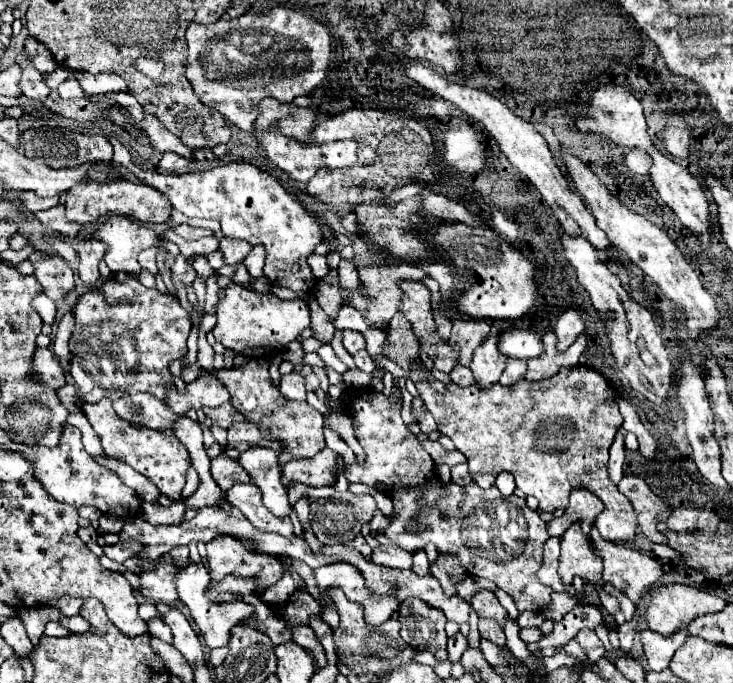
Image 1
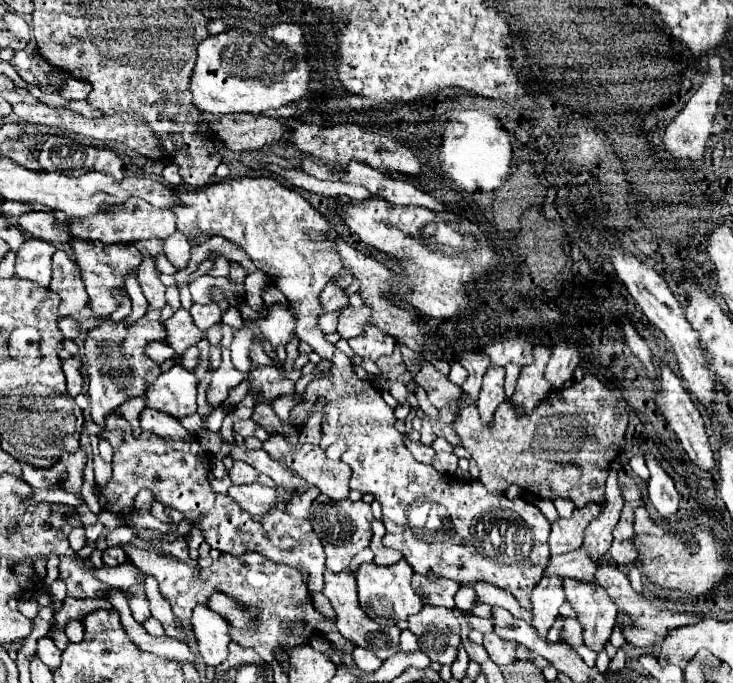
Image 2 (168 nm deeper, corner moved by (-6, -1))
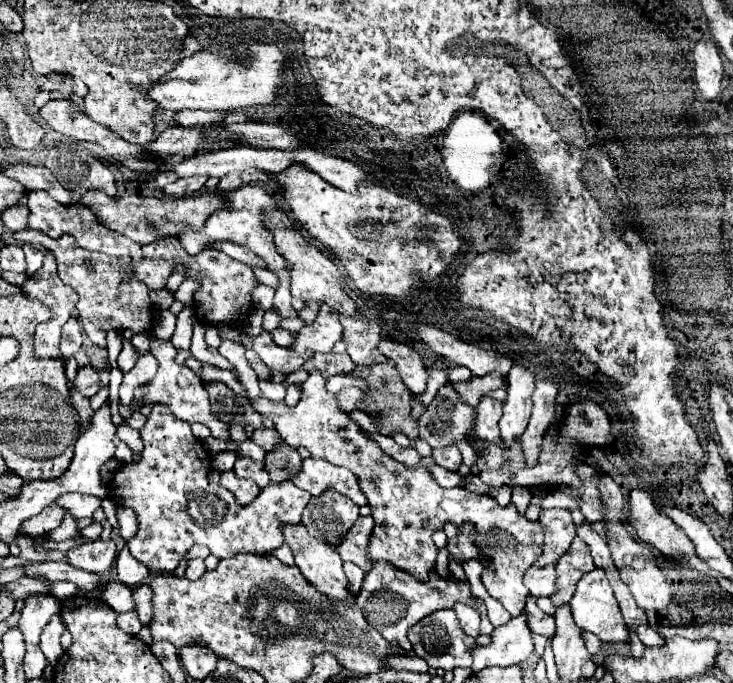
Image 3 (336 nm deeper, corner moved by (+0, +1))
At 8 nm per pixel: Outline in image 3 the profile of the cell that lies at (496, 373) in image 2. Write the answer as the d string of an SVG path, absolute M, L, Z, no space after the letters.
M481 399L477 407L477 423L475 435L489 443L499 443L499 419L501 419L501 403L495 399Z

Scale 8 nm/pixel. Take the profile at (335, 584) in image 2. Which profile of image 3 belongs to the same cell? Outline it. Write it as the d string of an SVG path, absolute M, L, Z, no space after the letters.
M297 523L297 525L285 525L283 527L283 535L285 535L285 543L291 547L293 557L295 557L295 565L299 567L299 571L305 575L305 579L321 593L329 595L333 601L341 601L341 603L355 603L355 597L349 595L347 591L347 577L343 573L343 561L339 557L339 553L325 541L315 539L307 533L307 529Z

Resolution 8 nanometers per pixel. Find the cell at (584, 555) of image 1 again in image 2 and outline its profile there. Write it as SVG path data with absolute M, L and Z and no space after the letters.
M567 577L563 579L567 601L573 603L575 613L579 617L579 623L583 625L583 637L595 653L601 651L601 647L609 641L615 617L617 617L617 605L607 595L607 589L595 583L577 581Z

